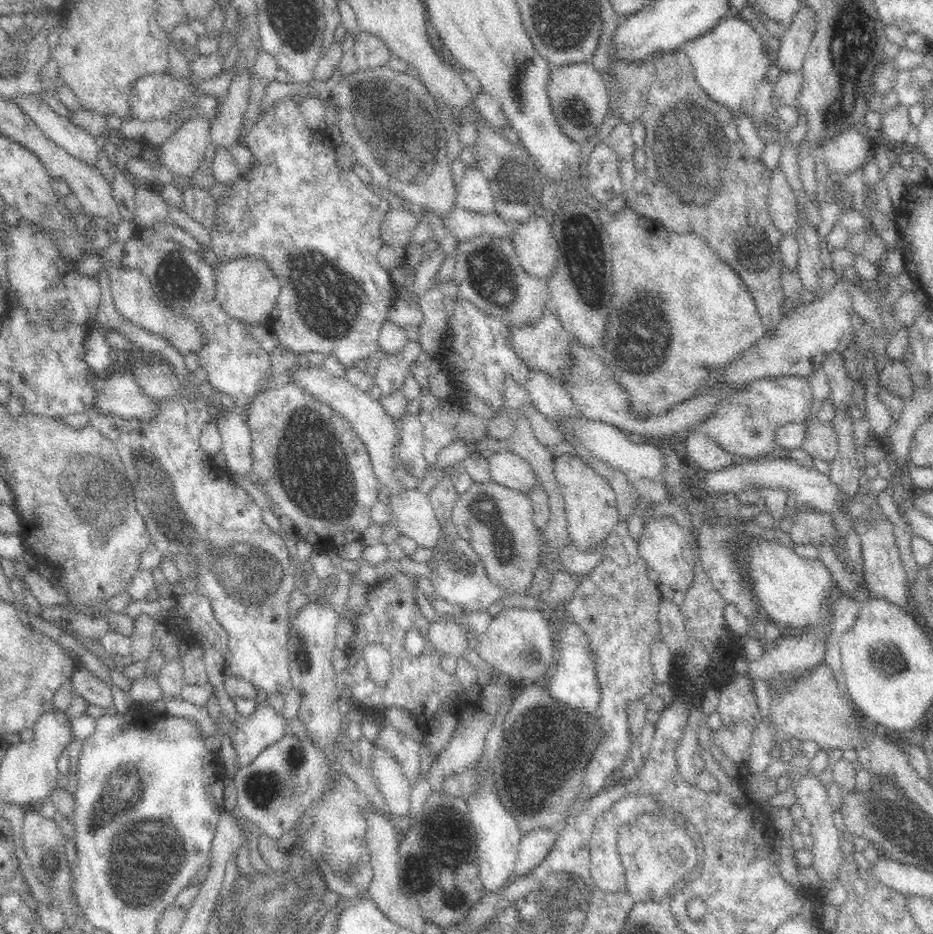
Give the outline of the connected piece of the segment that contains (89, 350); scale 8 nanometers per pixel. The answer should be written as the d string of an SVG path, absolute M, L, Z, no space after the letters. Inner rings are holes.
M92 328L90 334L84 340L84 362L86 363L87 370L94 377L101 377L105 371L113 367L111 360L113 350L104 342L107 332L108 330L104 328Z

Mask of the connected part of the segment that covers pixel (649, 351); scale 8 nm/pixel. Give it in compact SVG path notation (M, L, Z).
M625 205L618 206L611 218L604 224L611 244L611 266L612 266L612 296L610 299L609 311L603 328L602 344L600 346L600 355L605 363L605 369L609 370L611 379L618 385L624 387L624 395L628 397L630 405L630 417L636 418L636 421L646 421L647 418L661 416L664 413L671 412L677 405L680 405L684 398L690 398L696 392L696 387L706 378L708 372L716 366L725 362L732 362L739 355L750 350L764 335L768 333L762 317L756 308L756 299L750 291L750 287L744 283L744 279L734 271L732 265L728 264L714 249L706 242L704 237L688 231L679 233L668 230L655 221L653 217L646 218L639 216Z

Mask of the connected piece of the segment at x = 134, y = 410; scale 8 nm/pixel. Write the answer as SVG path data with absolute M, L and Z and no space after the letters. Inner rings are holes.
M114 372L104 379L103 387L94 397L88 413L131 420L152 417L156 414L156 408L158 402L144 397L130 375Z

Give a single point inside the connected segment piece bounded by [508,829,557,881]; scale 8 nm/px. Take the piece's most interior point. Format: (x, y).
(534, 845)

